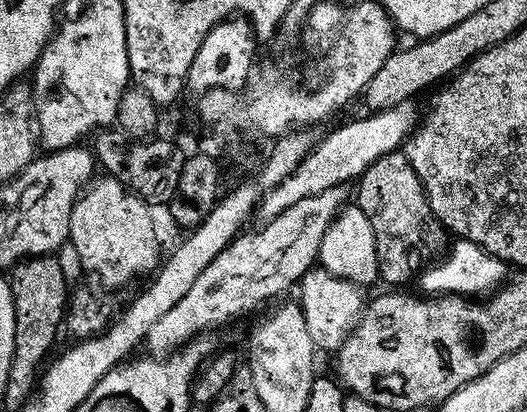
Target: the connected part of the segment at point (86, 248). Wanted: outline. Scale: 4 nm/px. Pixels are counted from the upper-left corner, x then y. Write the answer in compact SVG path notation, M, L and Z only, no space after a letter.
M110 178L92 179L79 193L69 218L69 243L81 254L84 273L96 276L107 288L123 288L138 276L150 277L160 267L159 236L151 221L152 209L125 185Z

